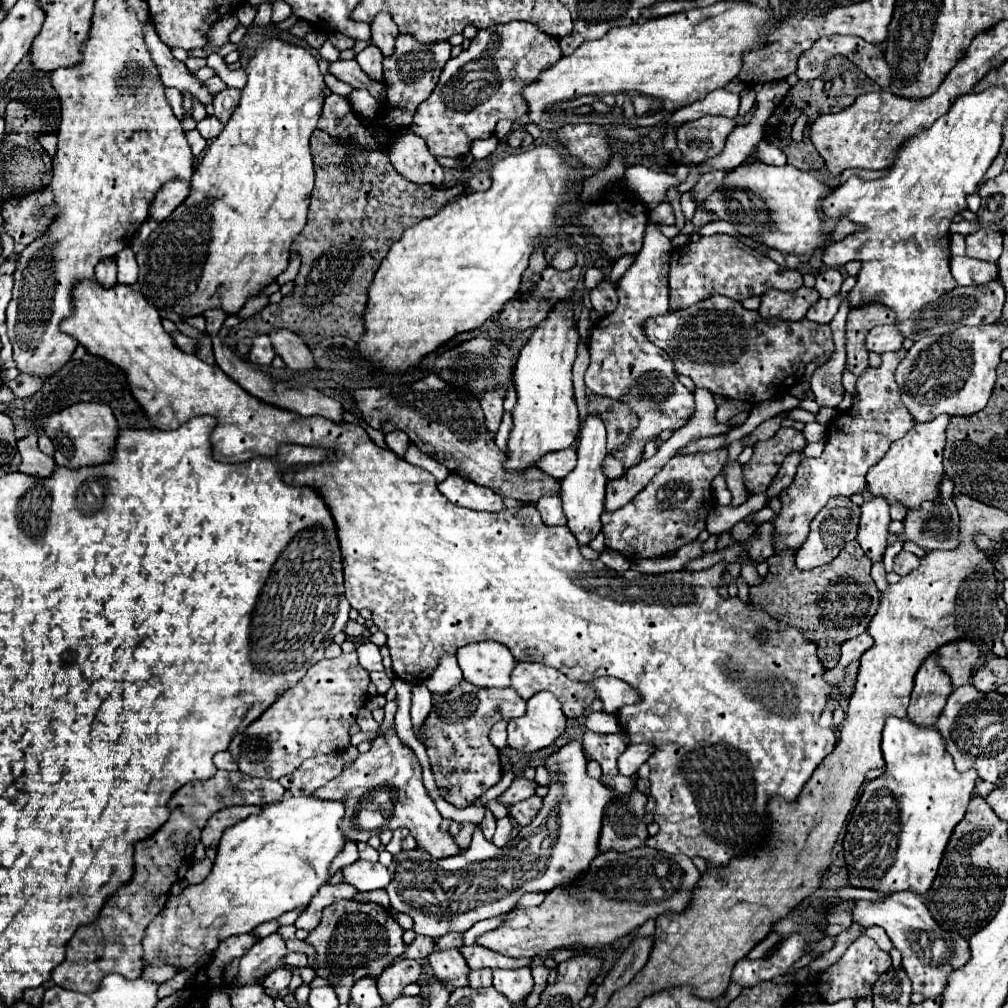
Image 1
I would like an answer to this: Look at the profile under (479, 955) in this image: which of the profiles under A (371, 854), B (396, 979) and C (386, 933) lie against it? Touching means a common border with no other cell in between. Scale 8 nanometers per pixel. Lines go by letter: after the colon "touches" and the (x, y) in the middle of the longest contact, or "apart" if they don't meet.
A: apart
B: apart
C: apart

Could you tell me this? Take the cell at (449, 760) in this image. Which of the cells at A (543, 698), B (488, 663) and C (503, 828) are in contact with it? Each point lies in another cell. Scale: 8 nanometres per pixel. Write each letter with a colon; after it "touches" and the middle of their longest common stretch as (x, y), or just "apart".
A: touches (520, 716)
B: touches (484, 687)
C: apart

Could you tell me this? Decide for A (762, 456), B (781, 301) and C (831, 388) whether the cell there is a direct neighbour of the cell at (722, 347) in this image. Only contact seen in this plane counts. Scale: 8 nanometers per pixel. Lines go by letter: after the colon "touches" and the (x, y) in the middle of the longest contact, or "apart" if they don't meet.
A: apart
B: touches (779, 317)
C: touches (832, 340)

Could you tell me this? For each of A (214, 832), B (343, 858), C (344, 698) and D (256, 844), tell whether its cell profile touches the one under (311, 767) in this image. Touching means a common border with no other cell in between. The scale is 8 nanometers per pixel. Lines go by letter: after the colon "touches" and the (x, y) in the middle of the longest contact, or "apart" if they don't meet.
A: apart
B: apart
C: touches (312, 757)
D: touches (303, 795)

